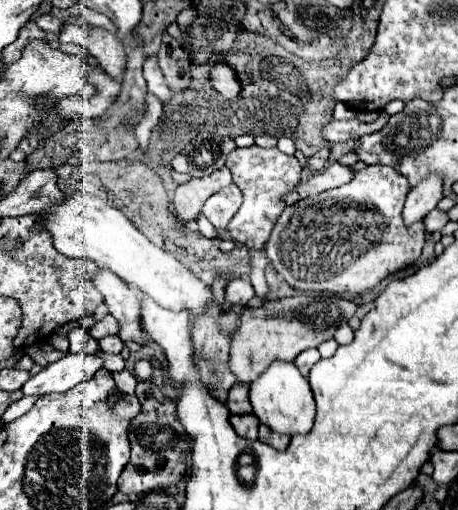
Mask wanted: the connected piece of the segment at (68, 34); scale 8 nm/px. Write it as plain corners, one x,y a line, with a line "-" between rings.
77,16
77,18
63,20
59,32
59,44
83,46
91,56
97,58
99,66
103,66
103,70
109,76
121,82
127,50
123,44
117,44
117,38
111,32
97,26
89,26
83,18

